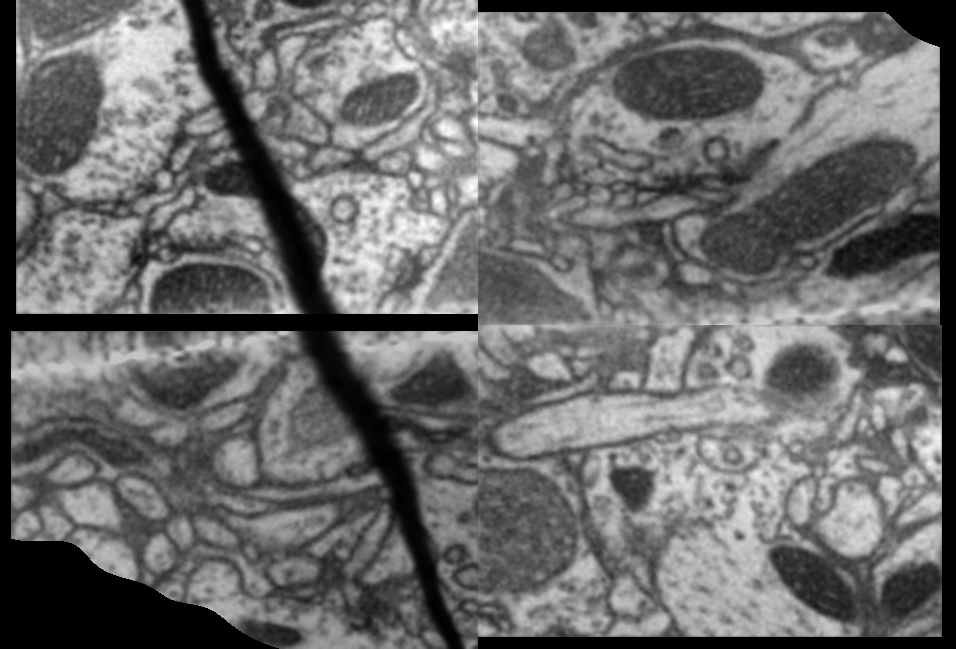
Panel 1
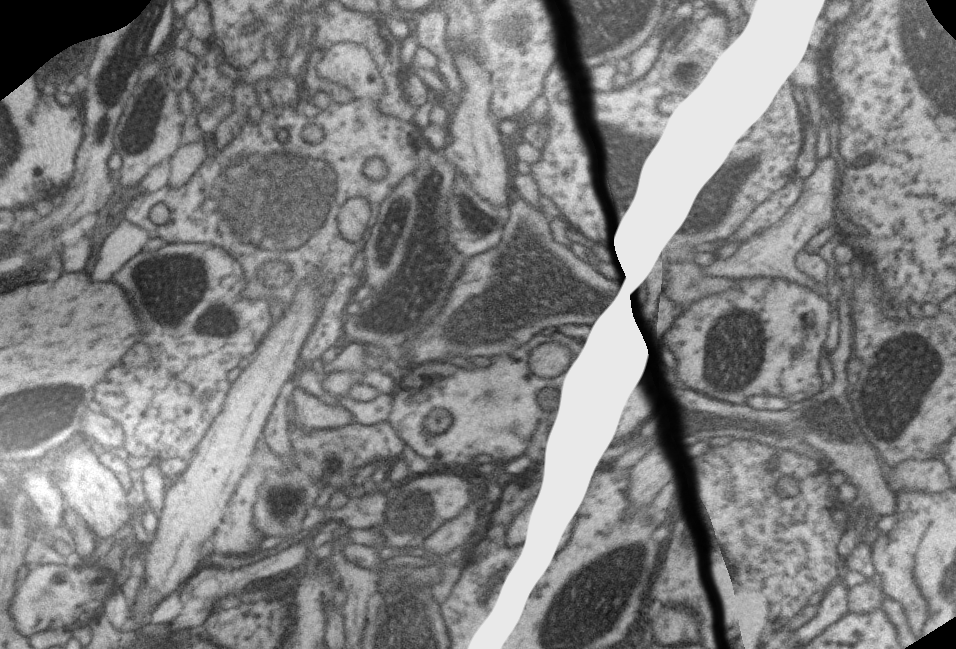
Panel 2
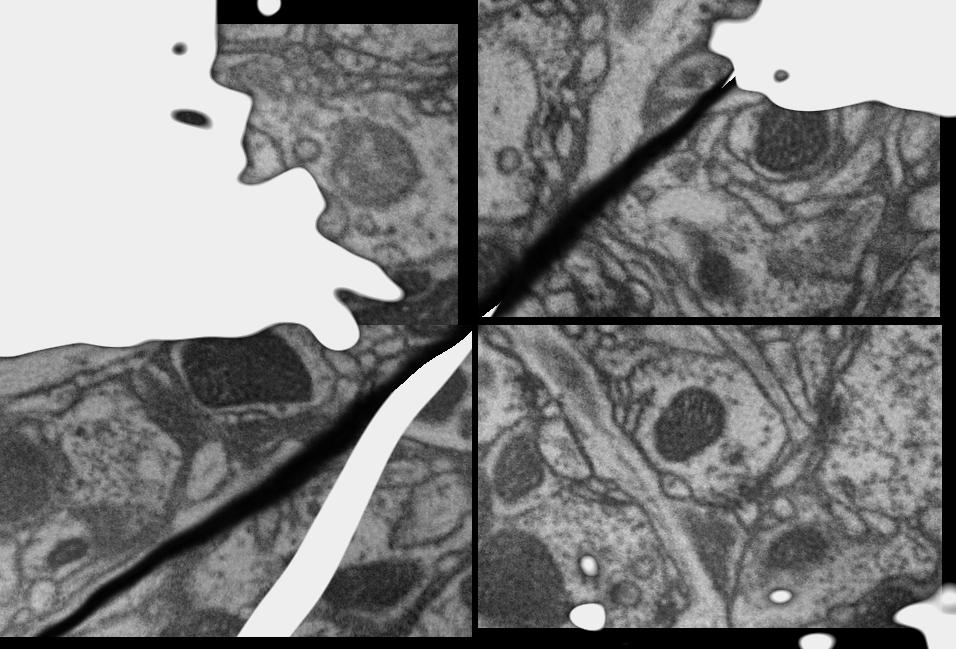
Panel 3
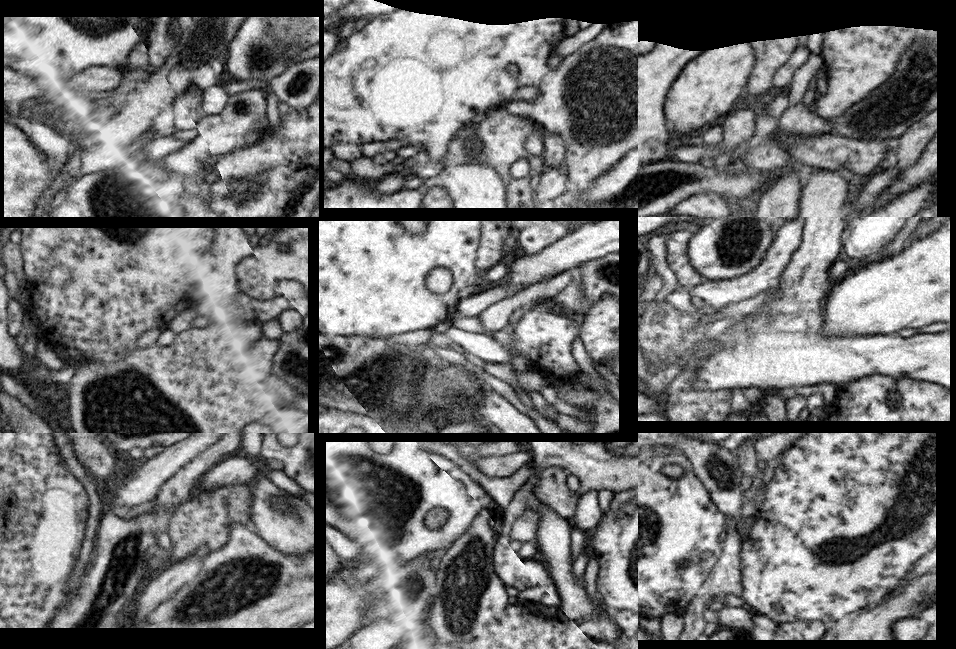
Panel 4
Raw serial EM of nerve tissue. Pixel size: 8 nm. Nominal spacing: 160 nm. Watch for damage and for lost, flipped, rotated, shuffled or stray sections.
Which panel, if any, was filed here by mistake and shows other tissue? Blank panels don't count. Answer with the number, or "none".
none

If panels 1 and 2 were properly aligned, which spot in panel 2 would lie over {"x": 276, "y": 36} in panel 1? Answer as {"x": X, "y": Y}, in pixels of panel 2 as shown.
{"x": 856, "y": 302}

